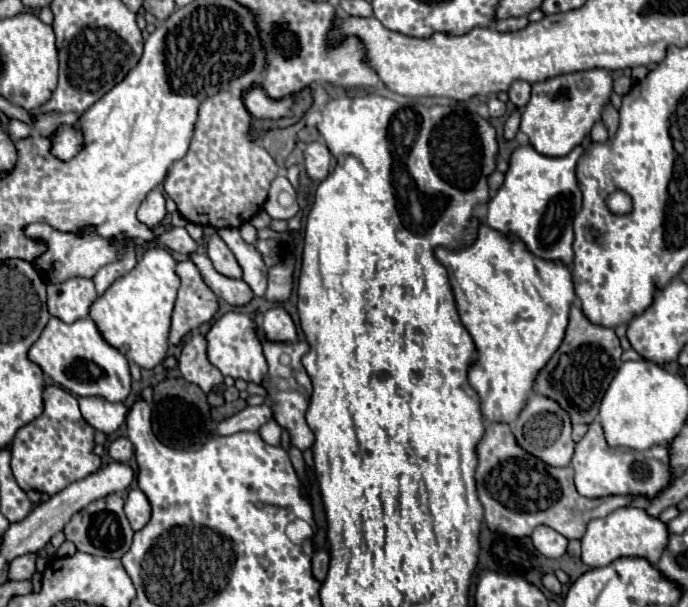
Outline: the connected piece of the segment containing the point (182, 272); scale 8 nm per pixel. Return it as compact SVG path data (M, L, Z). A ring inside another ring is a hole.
M192 260L178 262L176 274L180 276L182 284L172 312L170 344L174 346L178 346L190 330L210 322L218 312L218 298L208 288L208 284L204 282L200 270Z

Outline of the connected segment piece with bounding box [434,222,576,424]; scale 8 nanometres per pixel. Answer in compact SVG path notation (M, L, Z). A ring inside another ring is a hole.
M480 222L478 236L470 246L458 250L438 246L434 250L434 256L448 270L460 320L472 334L478 348L478 360L470 368L468 376L470 384L482 400L482 414L492 422L510 424L514 422L514 418L518 418L518 410L522 410L528 394L532 392L530 382L534 382L534 374L538 374L538 370L546 366L554 350L558 350L558 346L562 344L570 304L576 298L572 272L562 262L542 260L534 256L520 238L498 232L484 222Z

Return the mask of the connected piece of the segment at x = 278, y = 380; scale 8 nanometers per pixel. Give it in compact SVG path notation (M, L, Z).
M262 342L264 346L264 356L268 360L268 376L262 382L262 386L268 390L268 400L270 406L274 410L274 418L278 420L280 426L284 426L290 432L290 440L296 448L306 450L314 444L314 434L308 428L304 414L308 410L308 400L312 394L312 384L310 384L310 376L302 366L302 356L308 352L308 344L306 342L294 342L294 344L282 344L282 342Z

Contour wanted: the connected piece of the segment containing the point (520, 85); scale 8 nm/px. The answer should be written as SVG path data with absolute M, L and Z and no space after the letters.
M516 80L516 82L510 86L508 96L510 96L510 100L516 104L516 108L522 110L522 108L528 104L528 100L530 100L530 92L532 92L532 88L530 88L528 82Z

